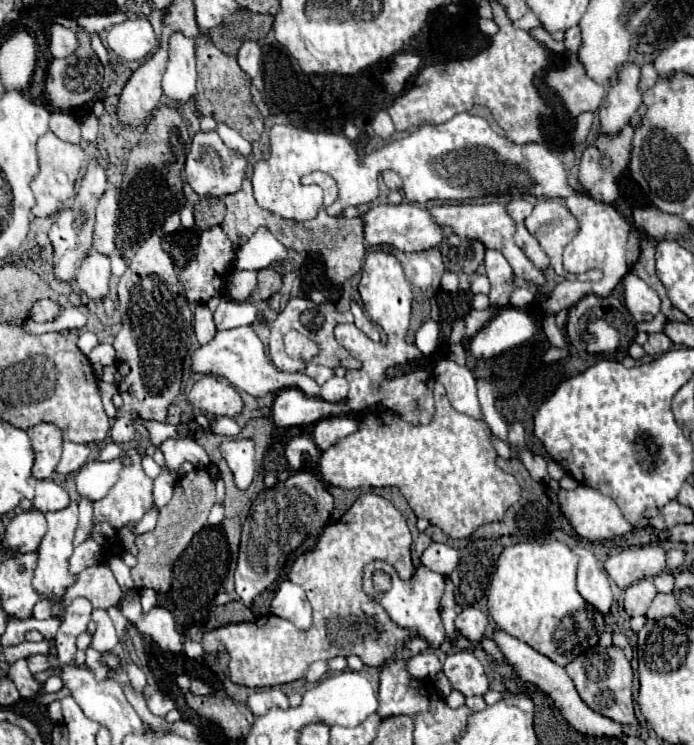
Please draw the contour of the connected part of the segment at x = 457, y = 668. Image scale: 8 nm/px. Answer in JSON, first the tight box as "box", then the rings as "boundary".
{"box":[444,650,490,696],"boundary":[[[458,650],[446,656],[444,674],[450,680],[452,688],[464,696],[478,696],[488,692],[490,682],[486,678],[484,666],[470,650]]]}

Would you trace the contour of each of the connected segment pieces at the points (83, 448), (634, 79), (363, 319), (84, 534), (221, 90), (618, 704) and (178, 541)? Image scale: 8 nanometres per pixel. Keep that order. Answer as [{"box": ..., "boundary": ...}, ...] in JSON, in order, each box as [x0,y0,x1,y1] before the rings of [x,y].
[{"box":[56,442,88,476],"boundary":[[[64,442],[62,444],[62,458],[56,466],[56,472],[66,476],[70,472],[80,470],[88,462],[88,446],[86,444],[74,444],[74,442]]]},{"box":[596,62,642,134],"boundary":[[[626,62],[618,70],[616,82],[612,84],[608,96],[600,106],[600,124],[596,128],[598,132],[616,134],[624,124],[630,122],[630,118],[642,104],[640,78],[640,66],[634,62]]]},{"box":[352,302,380,342],"boundary":[[[352,302],[352,314],[354,314],[354,324],[356,324],[372,342],[380,342],[380,326],[374,324],[374,322],[364,314],[364,310],[362,310],[356,302]]]},{"box":[74,498,94,546],"boundary":[[[80,498],[78,506],[80,506],[80,524],[78,524],[78,530],[76,530],[74,546],[78,546],[80,542],[84,542],[86,538],[90,538],[90,534],[92,534],[92,528],[94,528],[92,500],[88,500],[88,498]]]},{"box":[194,32,264,142],"boundary":[[[200,32],[196,38],[196,64],[198,64],[198,92],[196,92],[194,100],[196,100],[198,112],[202,116],[212,116],[212,118],[224,122],[226,126],[234,128],[248,142],[258,140],[264,130],[264,122],[262,122],[260,112],[254,106],[250,106],[252,104],[250,78],[248,78],[248,74],[244,74],[240,70],[236,58],[220,52],[214,46],[214,42],[204,32]]]},{"box":[566,646,638,726],"boundary":[[[594,646],[592,650],[586,650],[584,654],[580,654],[580,658],[574,658],[566,666],[566,672],[574,680],[574,686],[580,698],[584,698],[584,702],[592,710],[626,726],[638,724],[636,714],[634,714],[634,698],[632,698],[632,666],[626,660],[622,648]]]},{"box":[132,468,216,592],"boundary":[[[194,468],[192,472],[178,478],[174,488],[174,498],[160,510],[156,528],[144,536],[136,536],[140,550],[138,564],[136,568],[132,568],[132,578],[136,588],[154,588],[156,592],[170,590],[174,562],[190,544],[194,534],[206,526],[206,518],[214,504],[216,504],[216,488],[206,468]]]}]

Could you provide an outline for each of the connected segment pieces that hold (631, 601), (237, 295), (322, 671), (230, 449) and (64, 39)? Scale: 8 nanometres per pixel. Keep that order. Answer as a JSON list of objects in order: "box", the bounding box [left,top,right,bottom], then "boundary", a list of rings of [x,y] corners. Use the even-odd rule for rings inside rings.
[{"box":[624,578,656,616],"boundary":[[[642,578],[640,582],[634,582],[632,586],[626,588],[626,596],[624,596],[626,614],[628,616],[646,614],[654,596],[656,596],[656,588],[654,588],[652,578]]]},{"box":[226,270,258,302],"boundary":[[[234,270],[226,282],[228,296],[236,302],[250,302],[256,292],[256,286],[258,280],[256,280],[256,272],[252,270]]]},{"box":[306,662,328,682],"boundary":[[[314,662],[314,664],[310,664],[310,668],[308,668],[308,672],[306,672],[306,680],[308,682],[318,682],[318,680],[322,680],[322,676],[326,676],[328,674],[328,668],[326,668],[326,662]]]},{"box":[220,440,254,490],"boundary":[[[226,440],[220,444],[220,454],[234,474],[234,484],[248,490],[254,480],[254,444],[252,440]]]},{"box":[48,24,78,58],"boundary":[[[52,24],[48,48],[50,48],[50,54],[54,58],[66,58],[68,54],[72,54],[78,48],[76,34],[70,28],[64,28],[60,24]]]}]

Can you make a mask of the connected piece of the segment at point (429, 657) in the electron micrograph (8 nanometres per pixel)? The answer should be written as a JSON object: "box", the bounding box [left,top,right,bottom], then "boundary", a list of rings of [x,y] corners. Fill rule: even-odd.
{"box":[408,653,442,680],"boundary":[[[435,653],[416,654],[408,660],[408,674],[412,674],[414,678],[434,680],[434,676],[440,671],[442,671],[442,664]]]}

